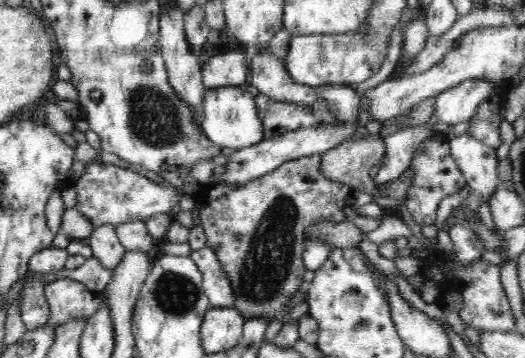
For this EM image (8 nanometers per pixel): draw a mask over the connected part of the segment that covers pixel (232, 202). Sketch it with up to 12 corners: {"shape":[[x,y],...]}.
{"shape":[[321,154],[198,212],[244,320],[282,321],[307,273],[306,228],[352,188]]}

